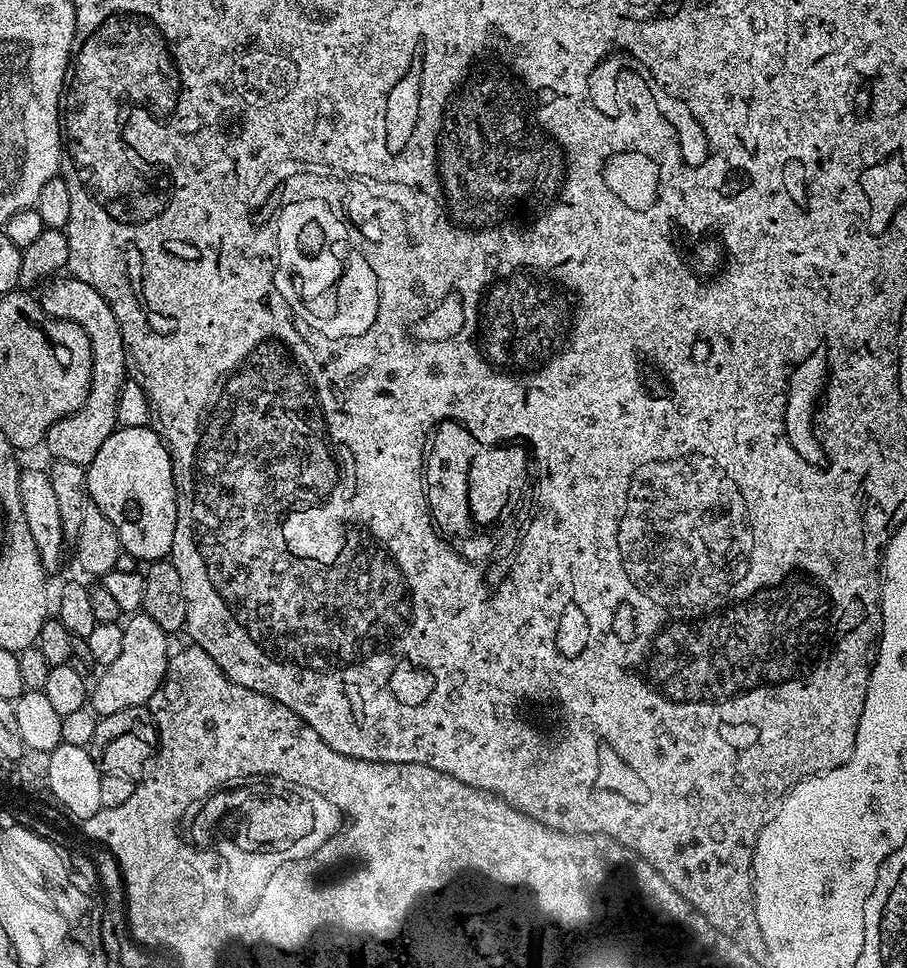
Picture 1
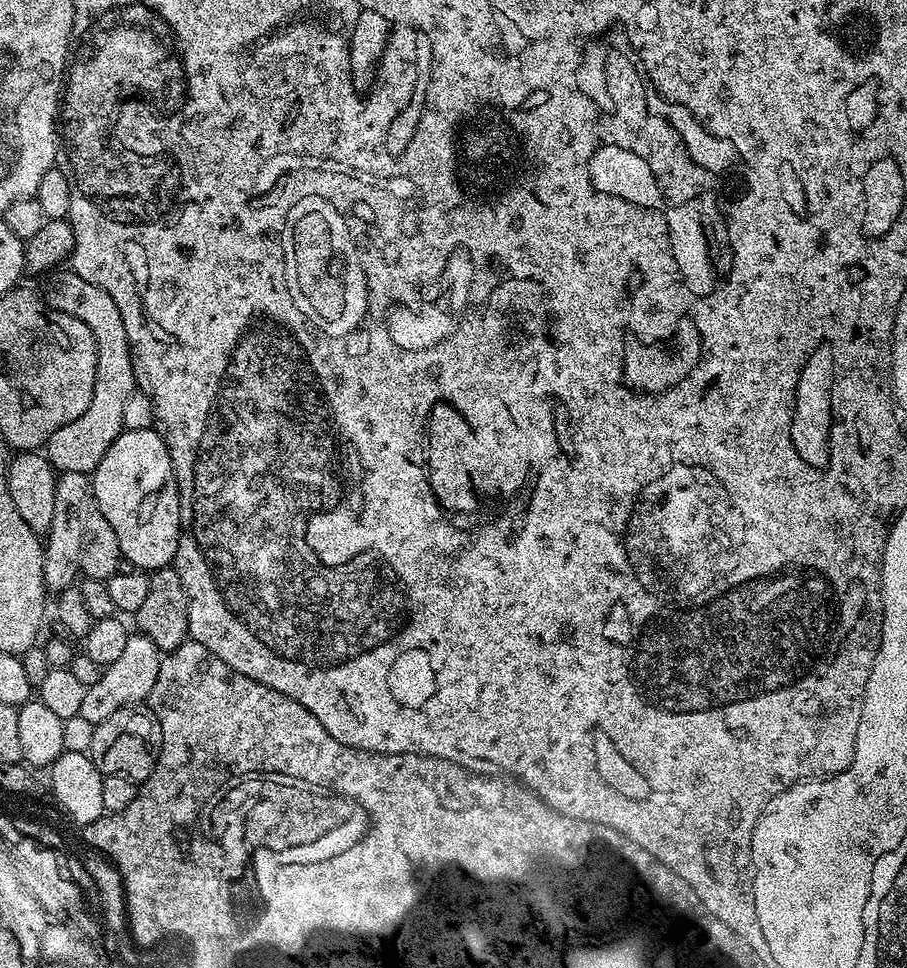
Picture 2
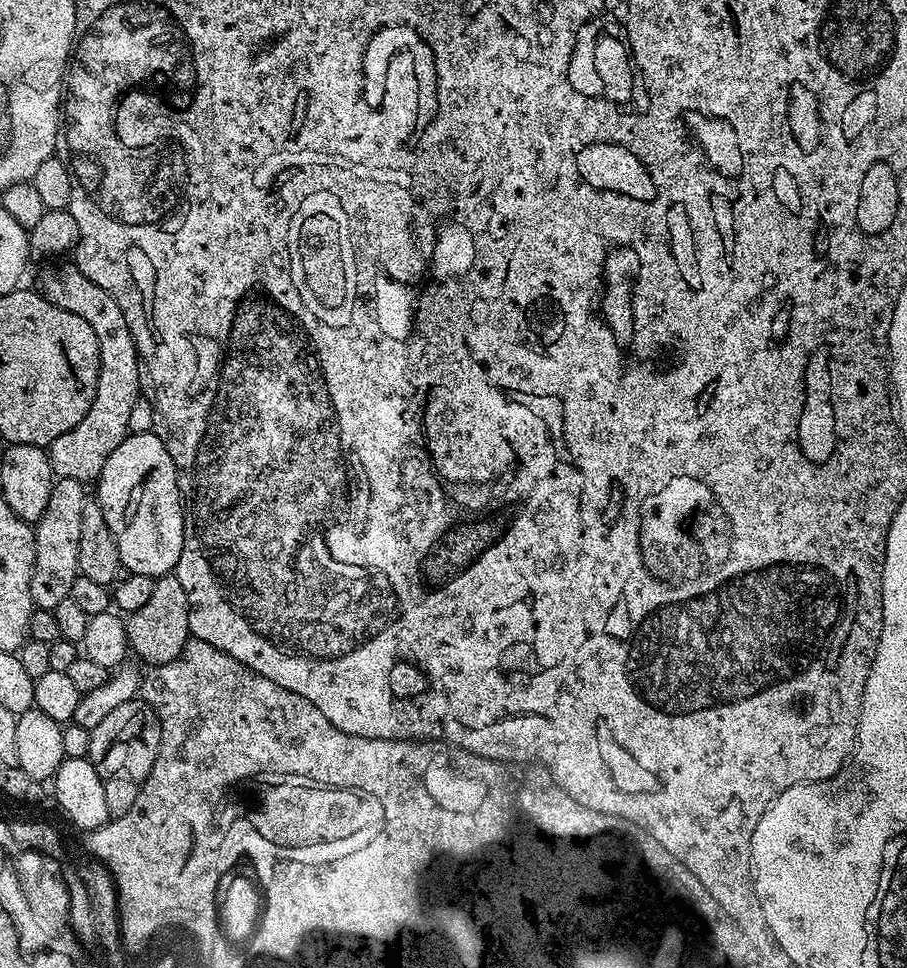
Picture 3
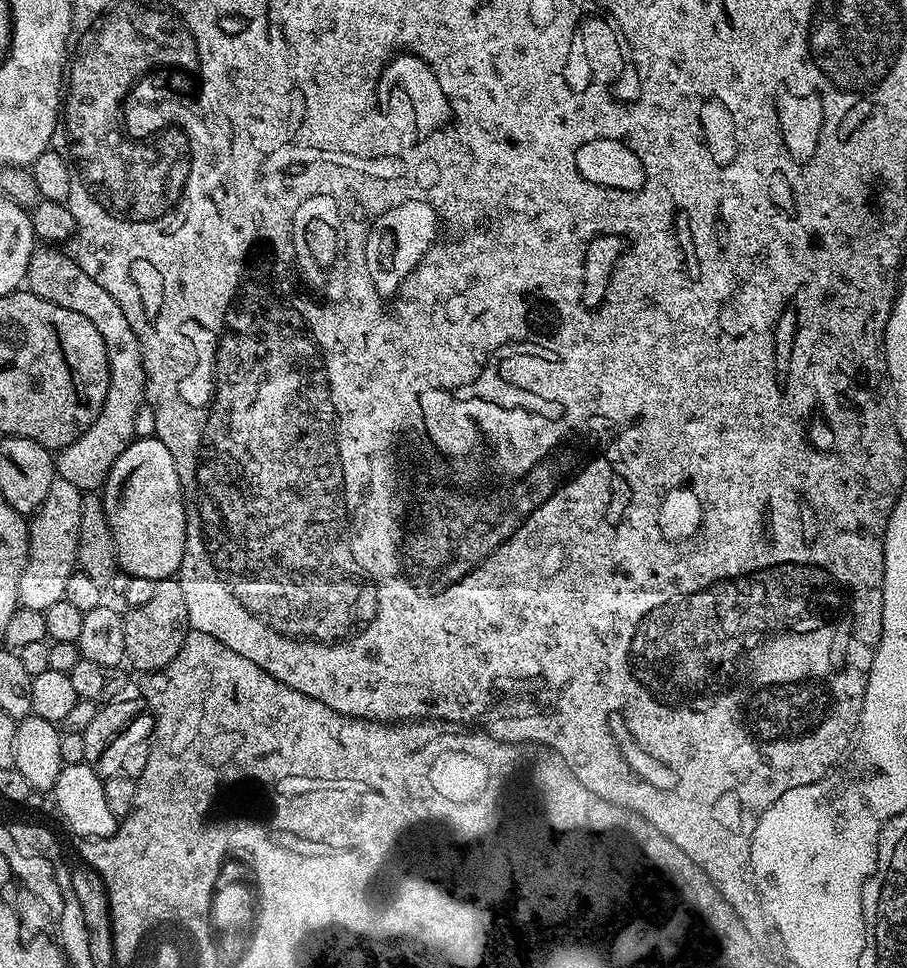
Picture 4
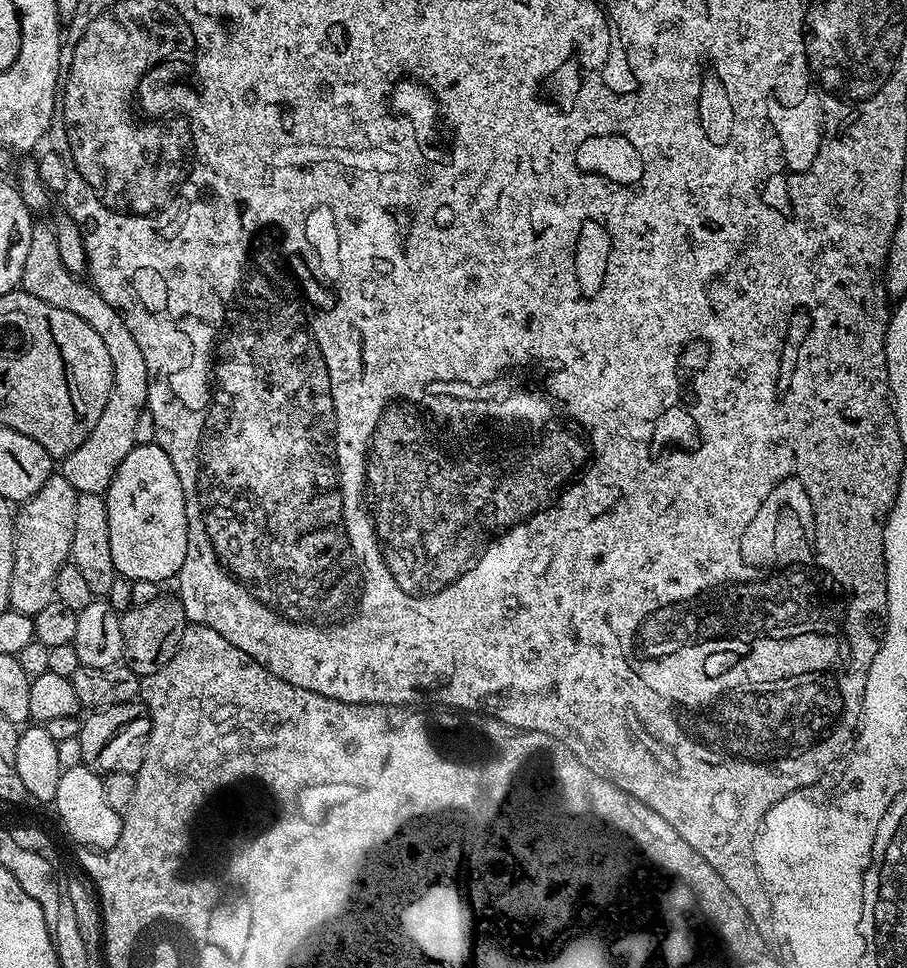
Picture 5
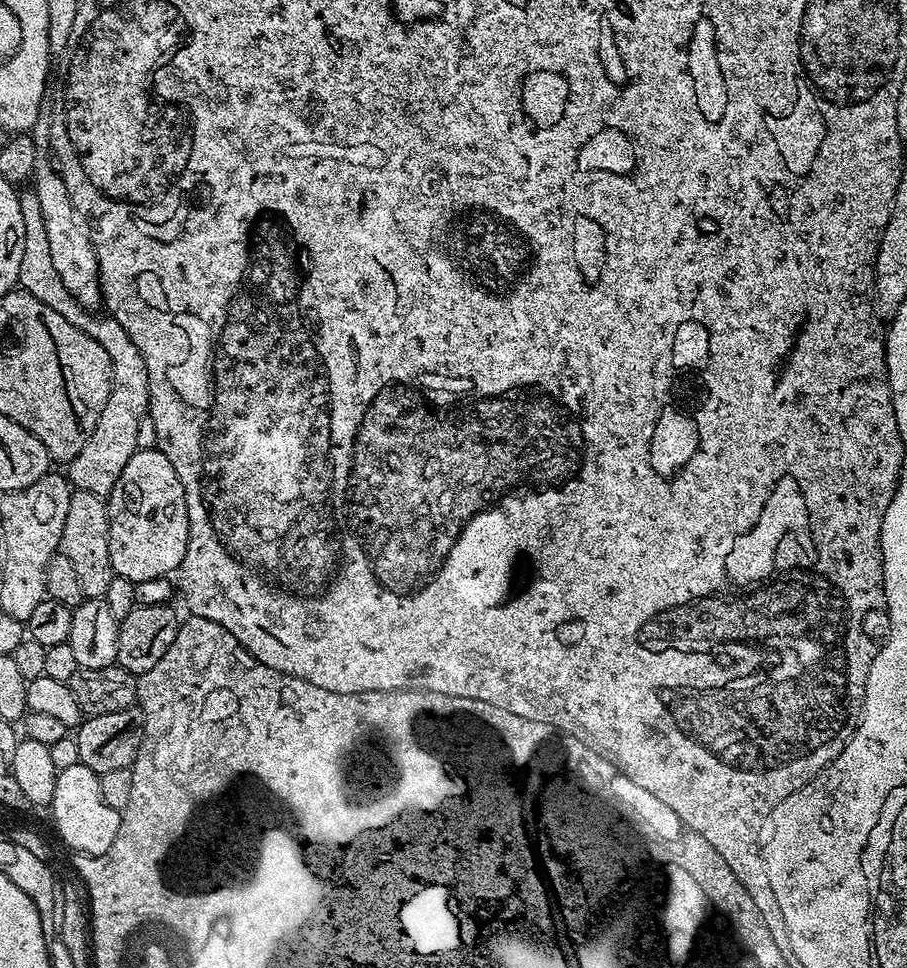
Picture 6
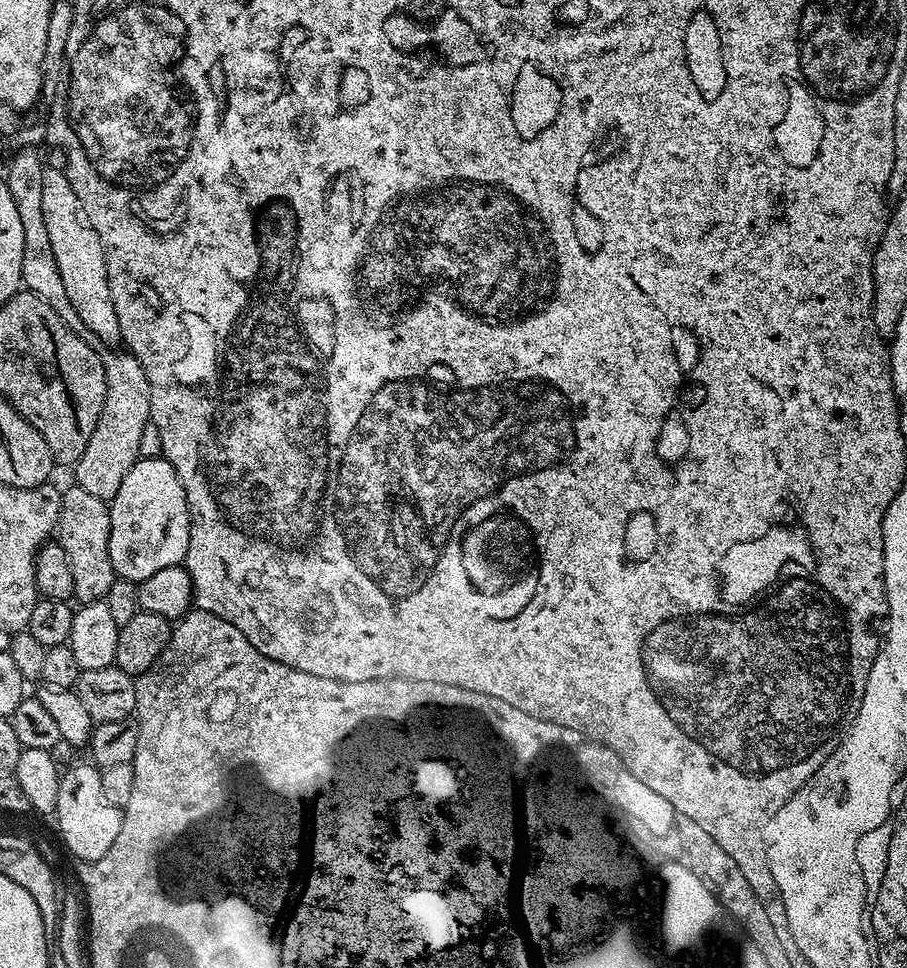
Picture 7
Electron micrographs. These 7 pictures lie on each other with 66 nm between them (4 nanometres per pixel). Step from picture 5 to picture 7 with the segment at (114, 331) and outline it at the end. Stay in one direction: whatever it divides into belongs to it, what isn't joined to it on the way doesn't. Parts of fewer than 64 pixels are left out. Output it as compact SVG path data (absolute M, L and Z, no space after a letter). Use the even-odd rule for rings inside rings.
M39 147L17 148L12 152L12 161L8 164L8 177L6 183L10 190L10 198L14 198L14 206L18 206L18 214L22 218L22 274L20 279L27 291L33 292L78 338L82 338L87 344L95 345L97 338L90 332L89 327L78 318L78 313L71 306L70 299L66 296L65 287L62 286L58 265L54 260L54 253L50 248L49 231L43 217L42 208L42 174L46 169L46 163L40 157ZM108 350L103 353L106 370L106 402L102 402L102 414L98 414L98 426L94 426L94 434L90 434L90 442L82 458L74 466L76 472L75 487L94 494L94 498L102 498L110 502L114 494L118 494L126 474L130 474L130 466L141 459L138 445L142 439L142 430L146 430L152 418L152 399L150 398L150 382L146 382L146 370L127 350Z

